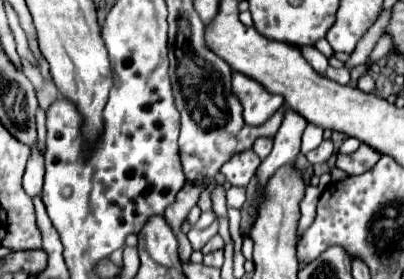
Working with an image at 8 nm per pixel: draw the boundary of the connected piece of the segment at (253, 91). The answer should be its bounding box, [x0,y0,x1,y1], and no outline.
[231,72,283,126]

